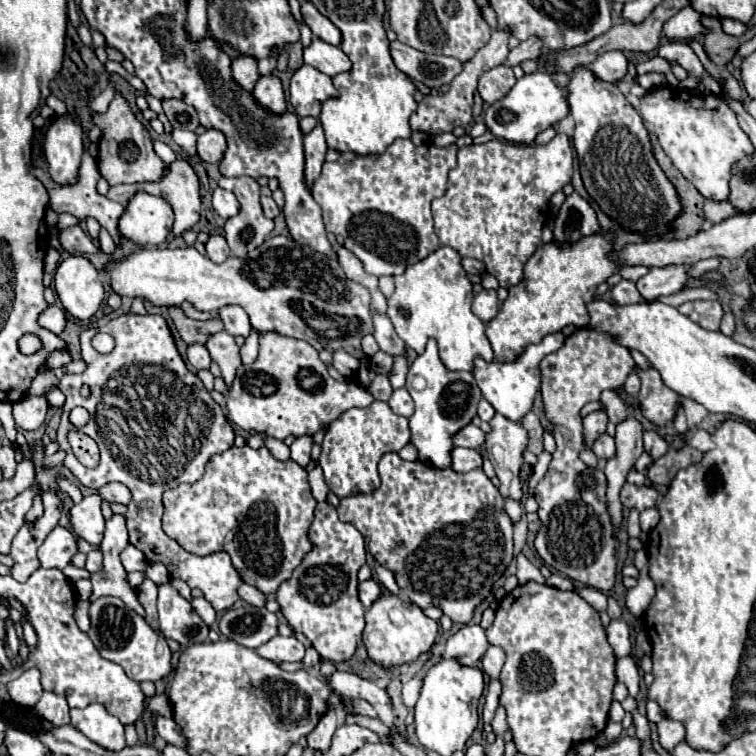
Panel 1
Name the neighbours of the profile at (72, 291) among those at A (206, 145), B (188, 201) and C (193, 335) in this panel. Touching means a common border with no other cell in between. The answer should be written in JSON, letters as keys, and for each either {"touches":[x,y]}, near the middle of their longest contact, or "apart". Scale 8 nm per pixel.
{"A":"apart","B":"apart","C":"apart"}

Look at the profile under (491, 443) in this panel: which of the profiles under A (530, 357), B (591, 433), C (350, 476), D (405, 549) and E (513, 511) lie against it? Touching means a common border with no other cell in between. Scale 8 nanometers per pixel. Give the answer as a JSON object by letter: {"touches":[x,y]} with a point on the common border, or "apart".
{"A":{"touches":[507,417]},"B":"apart","C":"apart","D":{"touches":[499,491]},"E":{"touches":[513,499]}}

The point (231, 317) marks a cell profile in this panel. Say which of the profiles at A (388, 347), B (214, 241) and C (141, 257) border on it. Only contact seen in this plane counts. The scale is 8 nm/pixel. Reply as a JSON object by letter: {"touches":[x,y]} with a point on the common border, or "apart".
{"A":"apart","B":"apart","C":{"touches":[242,309]}}

